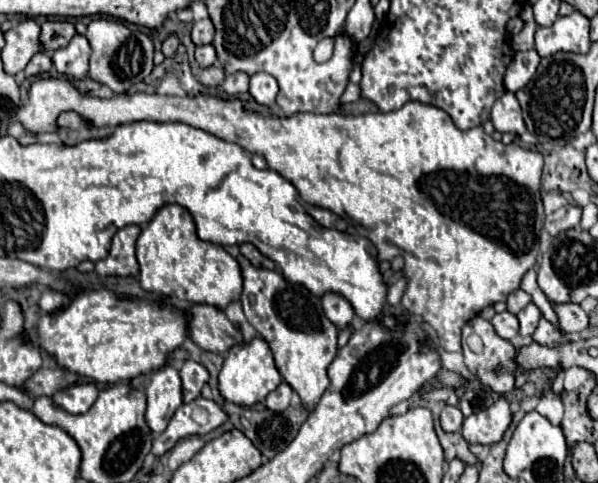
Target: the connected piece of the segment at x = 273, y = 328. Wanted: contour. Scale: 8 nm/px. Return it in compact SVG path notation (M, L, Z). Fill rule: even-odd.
M237 258L243 274L243 312L249 324L269 344L277 370L283 380L301 396L305 408L317 404L329 386L327 368L337 354L337 326L333 326L323 310L321 298L311 294L301 284L287 282L279 272L267 268L255 268L247 258Z

